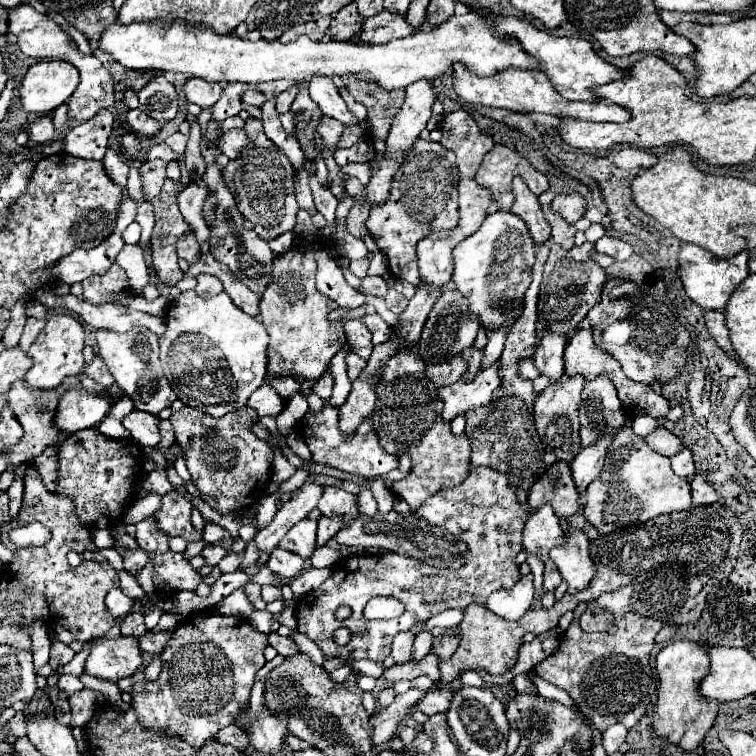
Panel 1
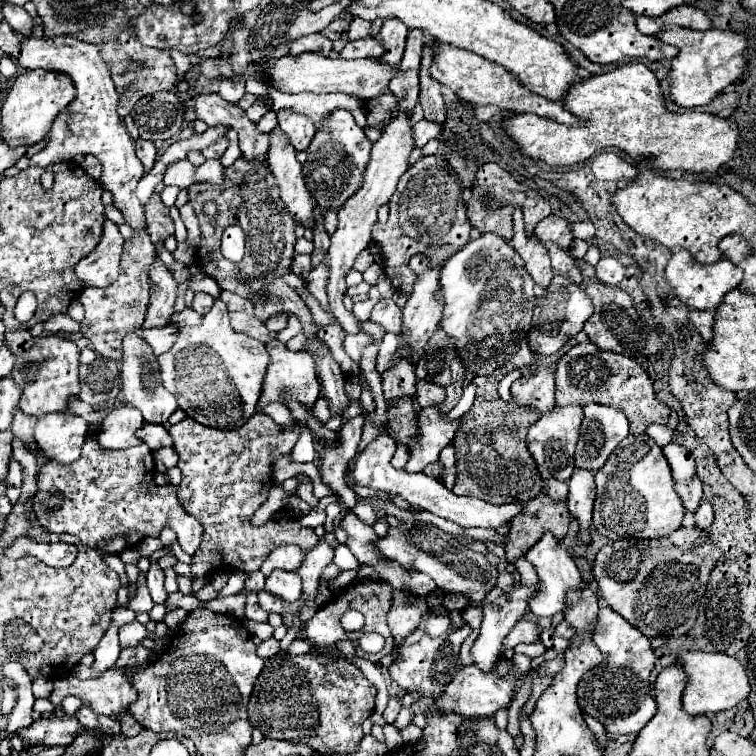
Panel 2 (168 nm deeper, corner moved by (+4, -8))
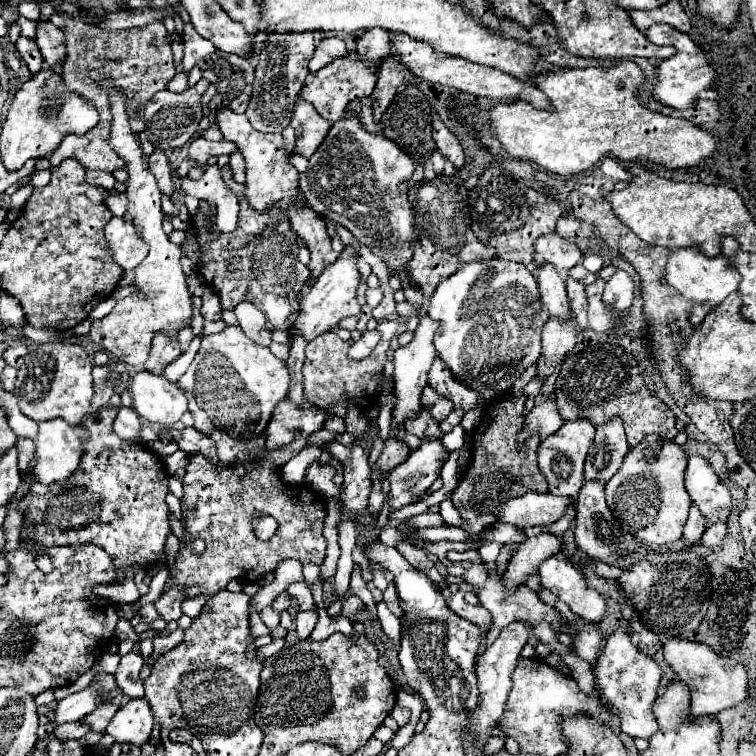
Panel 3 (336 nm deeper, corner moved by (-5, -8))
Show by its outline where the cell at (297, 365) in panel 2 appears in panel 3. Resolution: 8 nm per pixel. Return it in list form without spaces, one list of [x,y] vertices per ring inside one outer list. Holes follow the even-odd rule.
[[[285,398],[277,406],[265,430],[265,438],[267,438],[265,448],[277,450],[293,442],[297,436],[311,436],[313,432],[323,428],[323,422],[325,422],[325,414],[315,406],[309,406],[309,404],[297,406],[289,398]]]

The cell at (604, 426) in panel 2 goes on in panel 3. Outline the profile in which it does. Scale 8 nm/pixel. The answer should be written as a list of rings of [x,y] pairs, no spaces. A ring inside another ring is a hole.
[[[619,418],[597,428],[597,436],[585,460],[585,480],[607,482],[621,466],[629,444],[625,440],[623,422]]]

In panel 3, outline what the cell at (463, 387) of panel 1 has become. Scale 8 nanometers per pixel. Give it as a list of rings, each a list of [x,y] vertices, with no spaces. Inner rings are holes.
[[[423,440],[421,448],[411,452],[409,460],[389,474],[389,510],[413,504],[431,488],[431,484],[439,478],[445,452],[447,448],[441,440]]]

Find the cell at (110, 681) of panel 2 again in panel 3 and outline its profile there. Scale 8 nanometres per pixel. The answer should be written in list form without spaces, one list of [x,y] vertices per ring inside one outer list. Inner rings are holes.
[[[145,698],[129,700],[127,704],[121,704],[119,712],[113,716],[107,734],[111,734],[119,744],[143,746],[151,738],[153,724],[155,718]]]

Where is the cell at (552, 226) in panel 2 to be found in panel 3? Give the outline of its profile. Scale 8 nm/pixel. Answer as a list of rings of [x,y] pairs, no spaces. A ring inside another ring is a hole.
[[[555,232],[537,238],[533,246],[535,246],[533,254],[535,268],[541,268],[543,264],[553,264],[559,272],[567,272],[569,268],[577,266],[581,260],[579,248]]]

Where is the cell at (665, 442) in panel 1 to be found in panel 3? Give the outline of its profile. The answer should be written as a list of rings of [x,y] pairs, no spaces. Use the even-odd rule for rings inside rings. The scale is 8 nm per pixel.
[[[689,456],[685,486],[695,506],[703,514],[707,526],[713,526],[717,522],[727,522],[733,508],[731,492],[725,484],[719,482],[717,474],[711,470],[711,464],[705,458]]]

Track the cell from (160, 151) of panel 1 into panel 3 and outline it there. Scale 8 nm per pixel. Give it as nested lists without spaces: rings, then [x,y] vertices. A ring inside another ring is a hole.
[[[209,166],[199,180],[183,178],[181,180],[181,190],[185,194],[191,194],[195,198],[207,200],[215,208],[215,228],[219,232],[233,232],[237,226],[237,214],[239,214],[239,204],[237,196],[227,188],[227,184],[221,178],[221,168]]]

